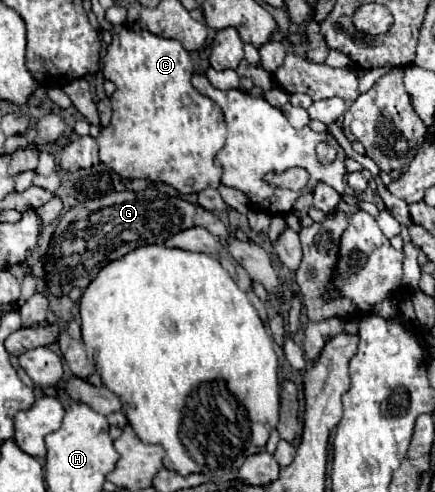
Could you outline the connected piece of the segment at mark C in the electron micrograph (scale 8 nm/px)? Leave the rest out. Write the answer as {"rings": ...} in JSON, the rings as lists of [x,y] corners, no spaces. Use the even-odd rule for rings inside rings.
{"rings":[[[115,25],[113,41],[109,43],[103,57],[103,75],[117,85],[115,93],[111,95],[111,123],[109,127],[101,129],[97,137],[99,159],[109,169],[121,177],[149,179],[173,185],[183,195],[199,193],[207,187],[219,187],[223,169],[215,165],[215,155],[225,145],[223,111],[209,97],[193,89],[193,63],[179,41],[157,37],[149,31],[133,31],[125,25]]]}

